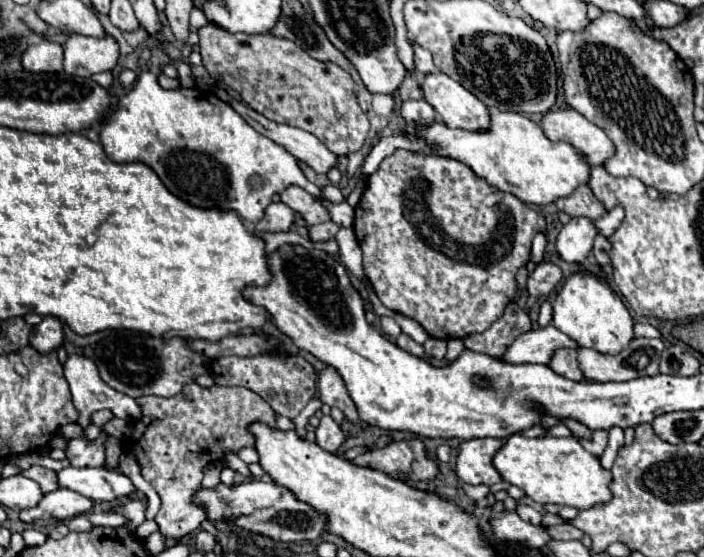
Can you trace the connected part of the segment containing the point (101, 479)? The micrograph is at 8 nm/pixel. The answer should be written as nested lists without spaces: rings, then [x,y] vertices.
[[[67,466],[59,474],[59,486],[79,492],[91,500],[111,502],[135,496],[137,488],[131,478],[121,472],[111,472],[107,468],[71,468]]]

